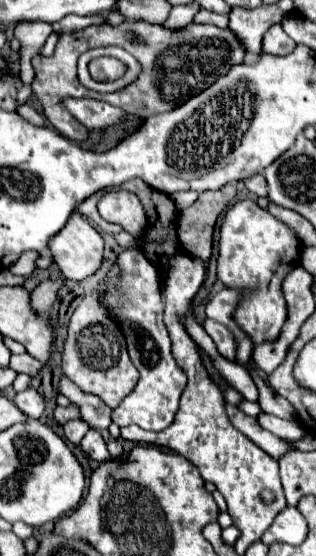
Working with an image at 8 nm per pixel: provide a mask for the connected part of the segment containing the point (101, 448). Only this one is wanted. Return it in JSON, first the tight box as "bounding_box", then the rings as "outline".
{"bounding_box":[80,430,112,462],"outline":[[[88,430],[88,434],[82,438],[82,442],[80,442],[80,448],[82,448],[82,452],[90,458],[90,460],[94,460],[94,462],[108,462],[108,460],[112,460],[112,456],[110,456],[110,452],[108,452],[108,448],[106,448],[106,440],[104,440],[104,434],[100,434],[98,430]]]}

